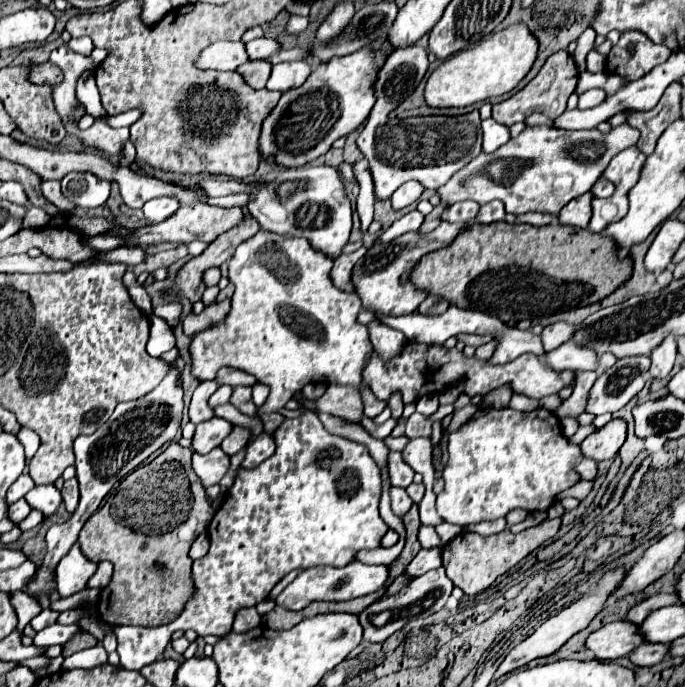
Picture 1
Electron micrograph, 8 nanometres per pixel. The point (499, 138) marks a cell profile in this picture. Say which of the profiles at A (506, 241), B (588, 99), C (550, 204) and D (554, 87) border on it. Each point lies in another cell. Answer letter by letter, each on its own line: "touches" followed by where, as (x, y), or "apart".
A: apart
B: apart
C: touches (497, 149)
D: touches (499, 122)

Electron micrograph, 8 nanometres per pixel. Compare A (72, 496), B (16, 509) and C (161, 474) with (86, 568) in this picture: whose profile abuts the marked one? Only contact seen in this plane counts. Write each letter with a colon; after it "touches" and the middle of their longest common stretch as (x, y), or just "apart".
A: apart
B: apart
C: touches (85, 555)

